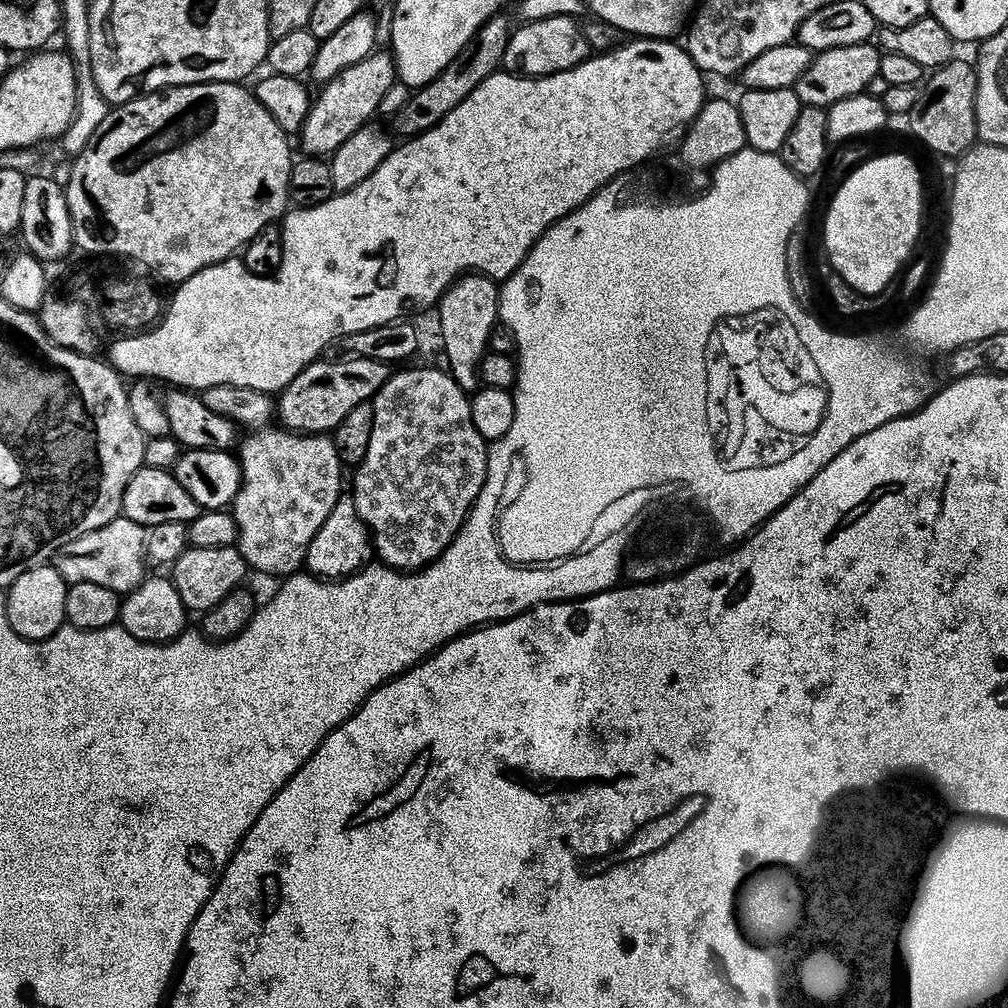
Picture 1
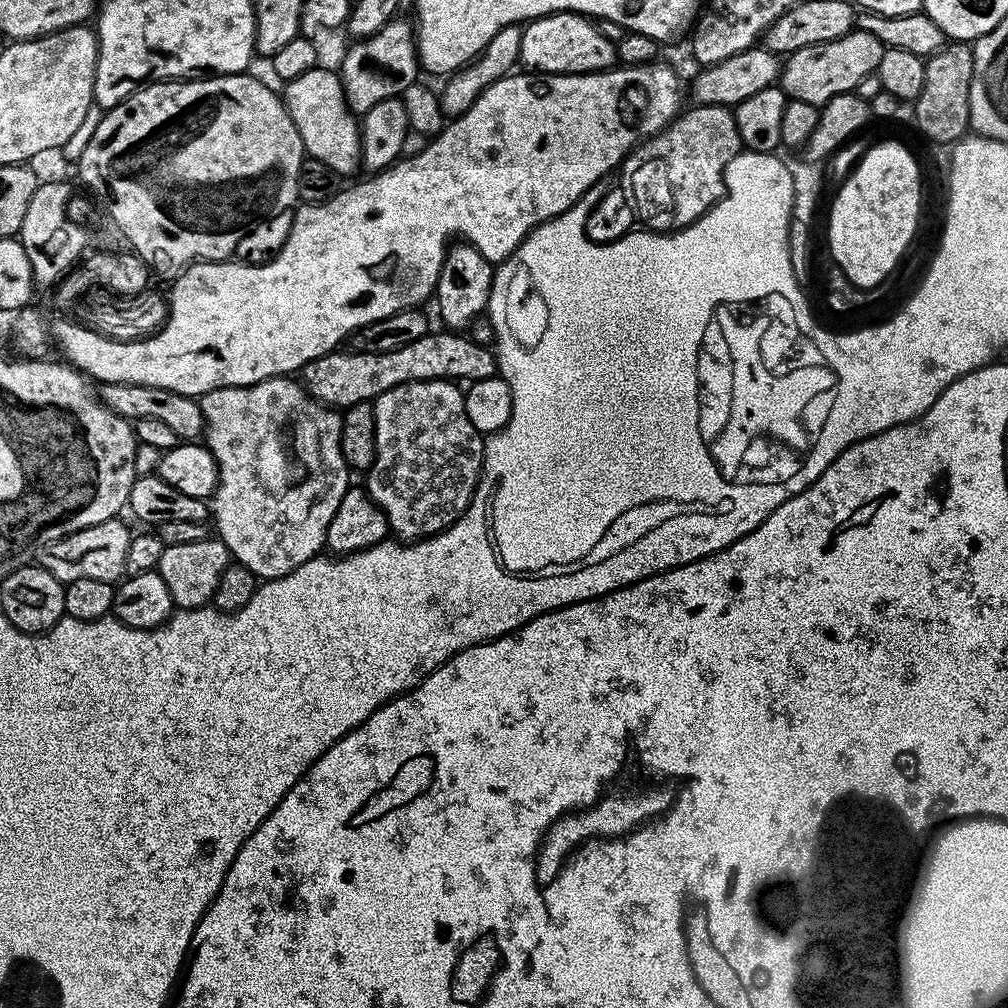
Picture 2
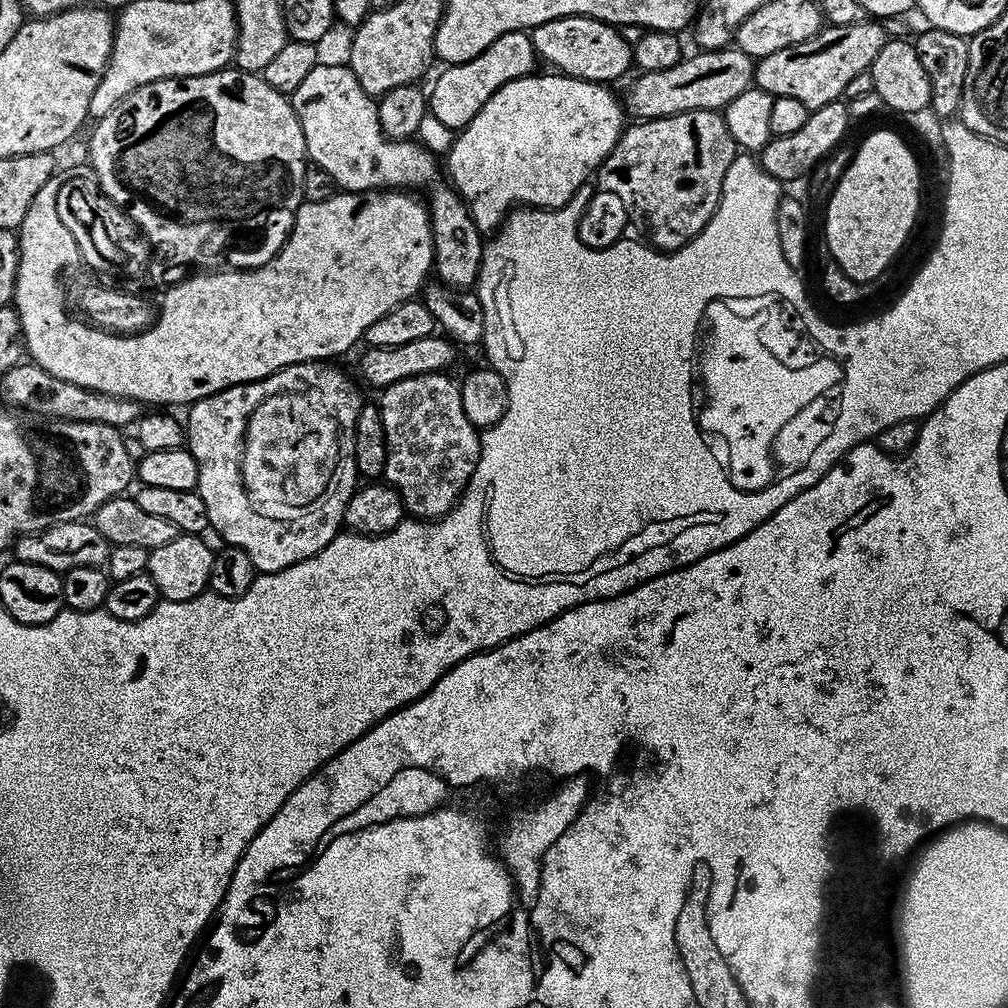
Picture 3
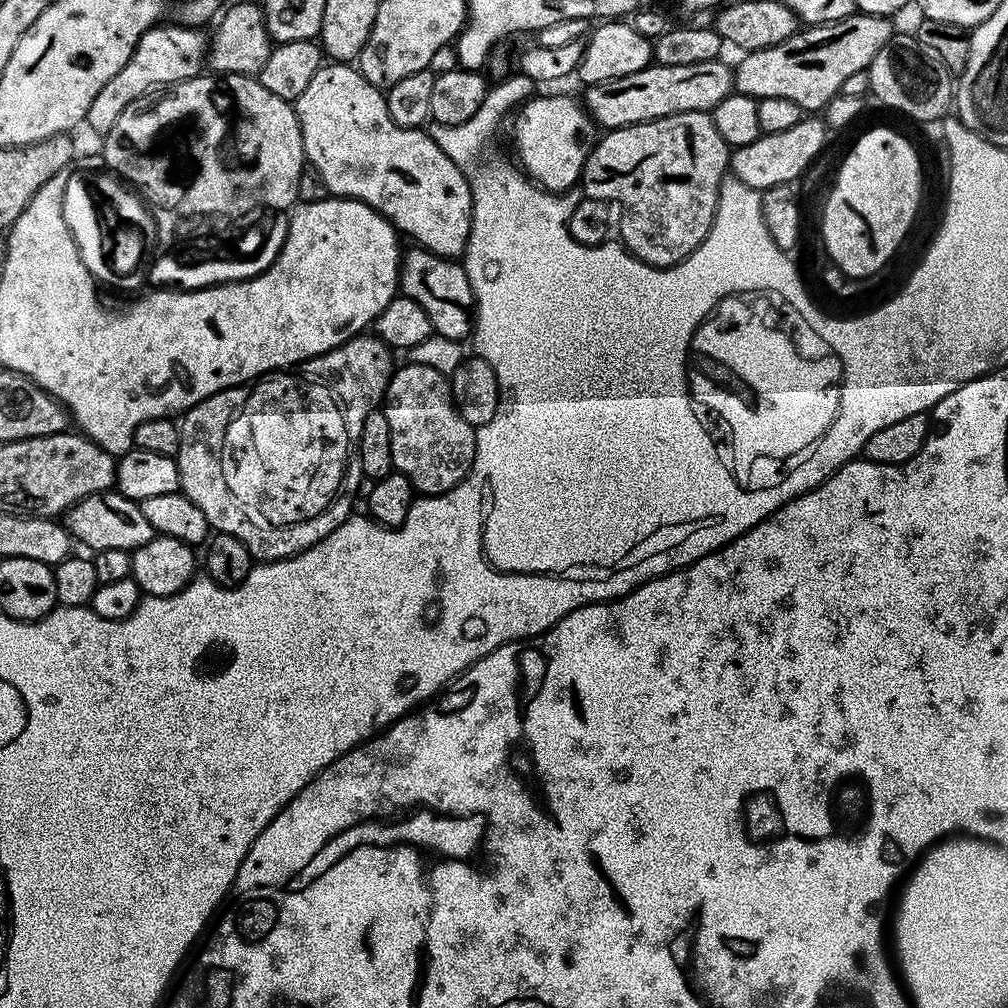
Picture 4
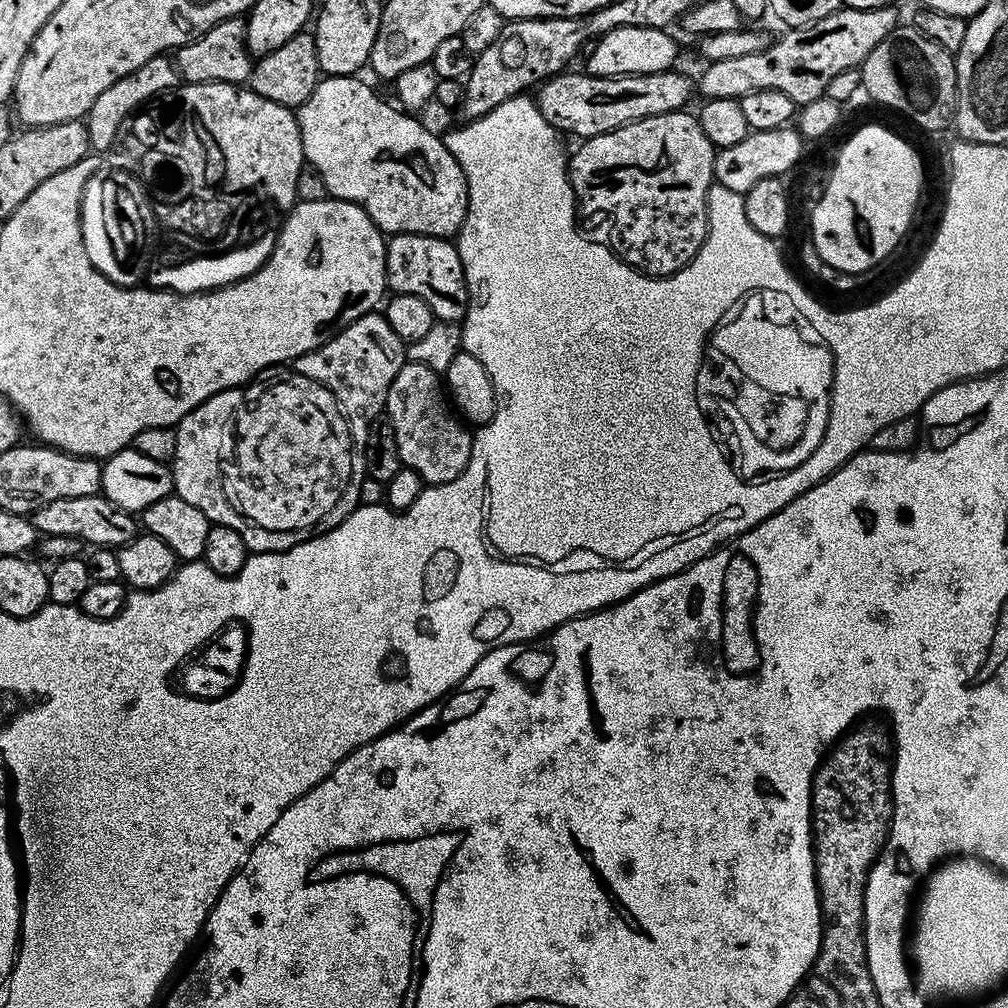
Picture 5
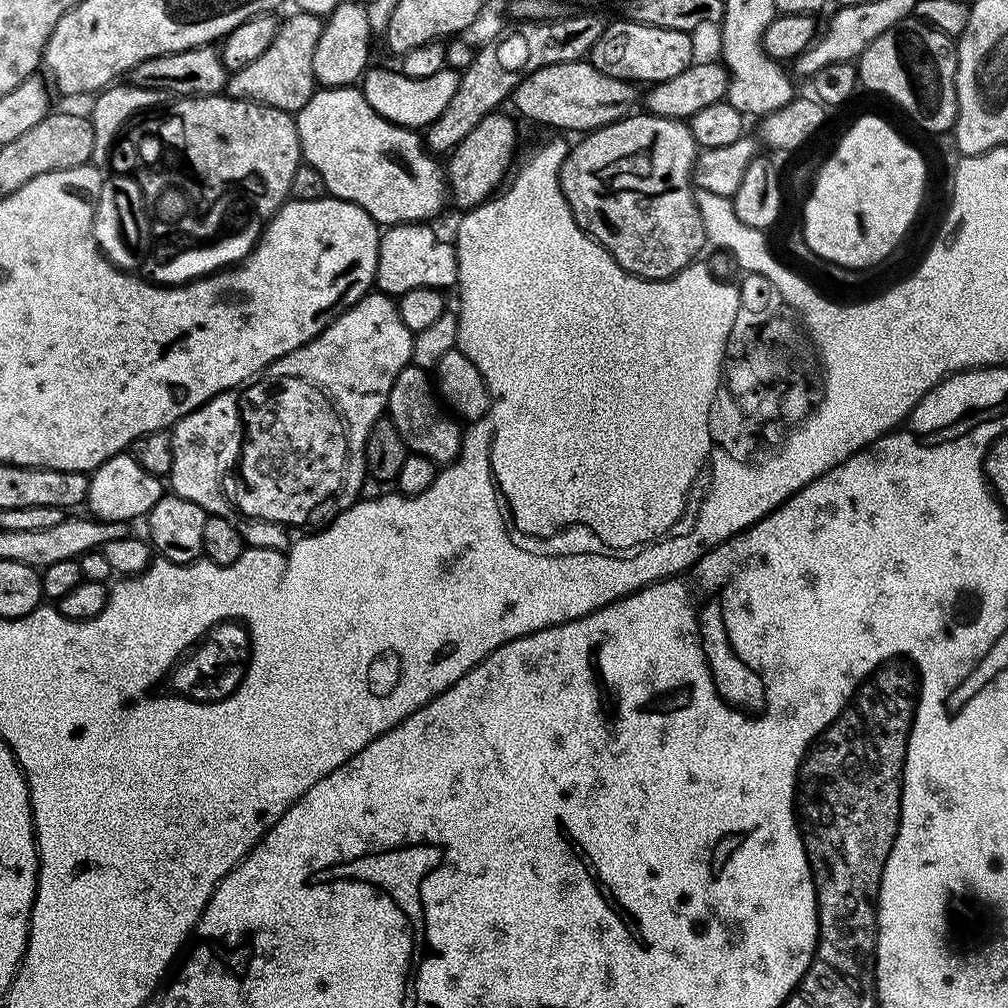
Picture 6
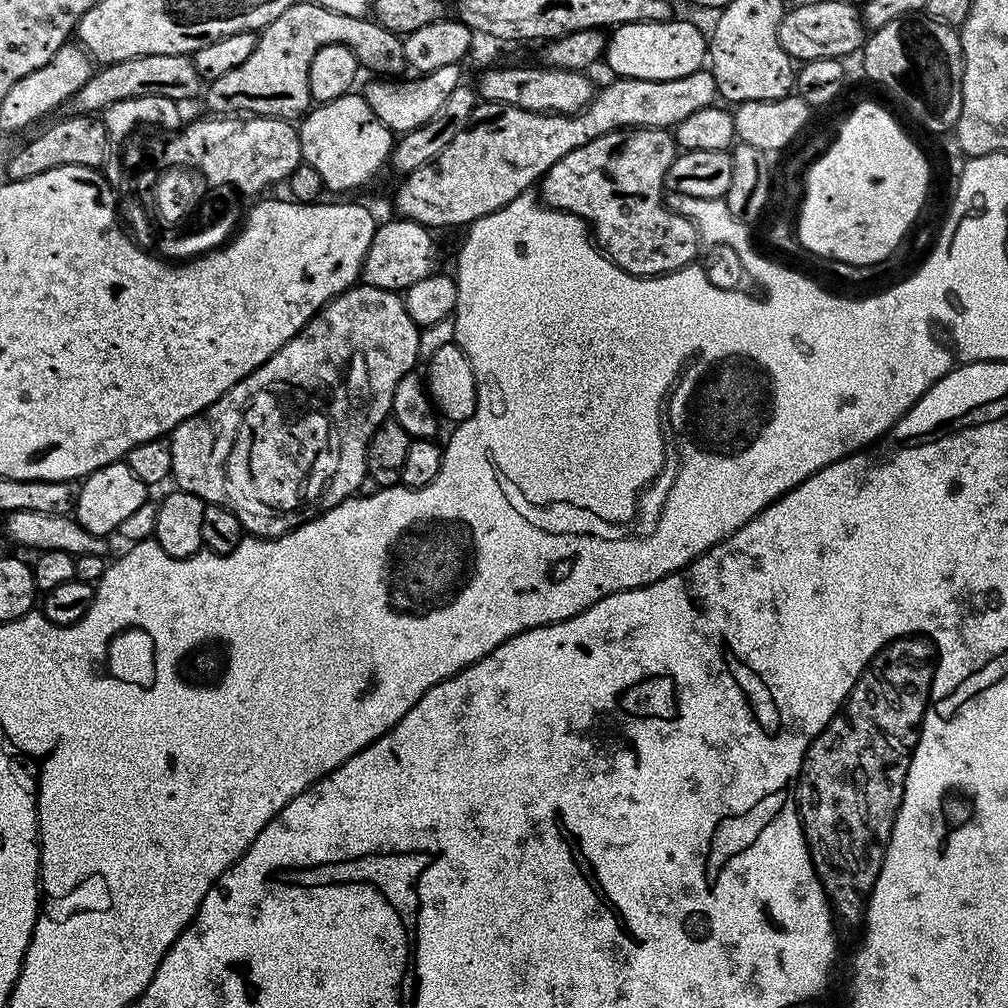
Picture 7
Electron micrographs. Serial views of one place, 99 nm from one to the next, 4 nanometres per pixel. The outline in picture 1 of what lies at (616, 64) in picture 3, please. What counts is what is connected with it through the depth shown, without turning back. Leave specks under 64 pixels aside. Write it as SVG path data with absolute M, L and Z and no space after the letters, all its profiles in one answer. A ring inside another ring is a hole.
M543 17L513 27L512 37L506 42L502 68L514 76L549 76L578 66L588 59L589 55L590 49L584 37L583 27L573 17Z

